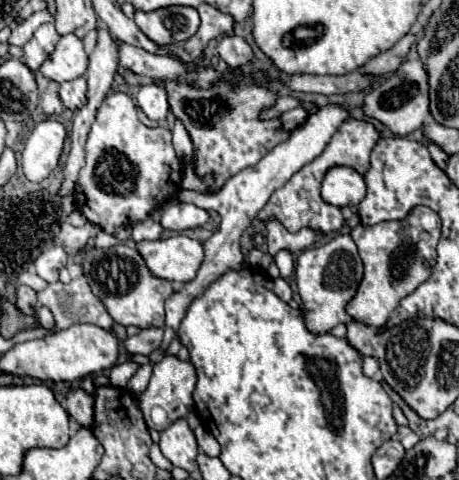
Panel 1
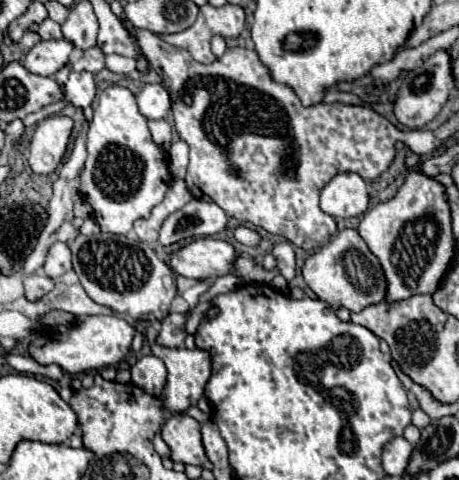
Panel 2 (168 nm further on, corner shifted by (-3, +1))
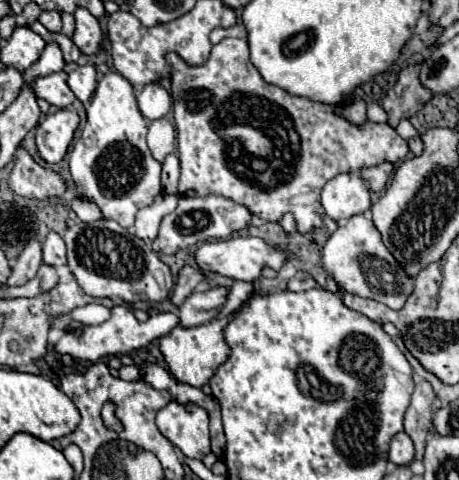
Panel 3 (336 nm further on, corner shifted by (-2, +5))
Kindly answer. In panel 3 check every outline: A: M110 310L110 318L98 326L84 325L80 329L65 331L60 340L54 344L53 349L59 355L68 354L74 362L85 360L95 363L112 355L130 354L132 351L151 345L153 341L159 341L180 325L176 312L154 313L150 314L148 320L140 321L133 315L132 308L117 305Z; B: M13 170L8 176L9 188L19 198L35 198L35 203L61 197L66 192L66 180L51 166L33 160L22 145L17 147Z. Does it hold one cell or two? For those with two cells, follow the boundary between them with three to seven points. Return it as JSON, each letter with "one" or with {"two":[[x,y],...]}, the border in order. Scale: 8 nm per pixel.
{"A":"one","B":"one"}

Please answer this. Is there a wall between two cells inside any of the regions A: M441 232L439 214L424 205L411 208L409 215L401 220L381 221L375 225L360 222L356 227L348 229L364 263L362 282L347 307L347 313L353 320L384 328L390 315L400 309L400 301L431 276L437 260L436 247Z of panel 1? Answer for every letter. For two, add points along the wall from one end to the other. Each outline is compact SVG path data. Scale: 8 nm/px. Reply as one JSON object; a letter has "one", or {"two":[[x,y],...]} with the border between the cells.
{"A":"one"}

